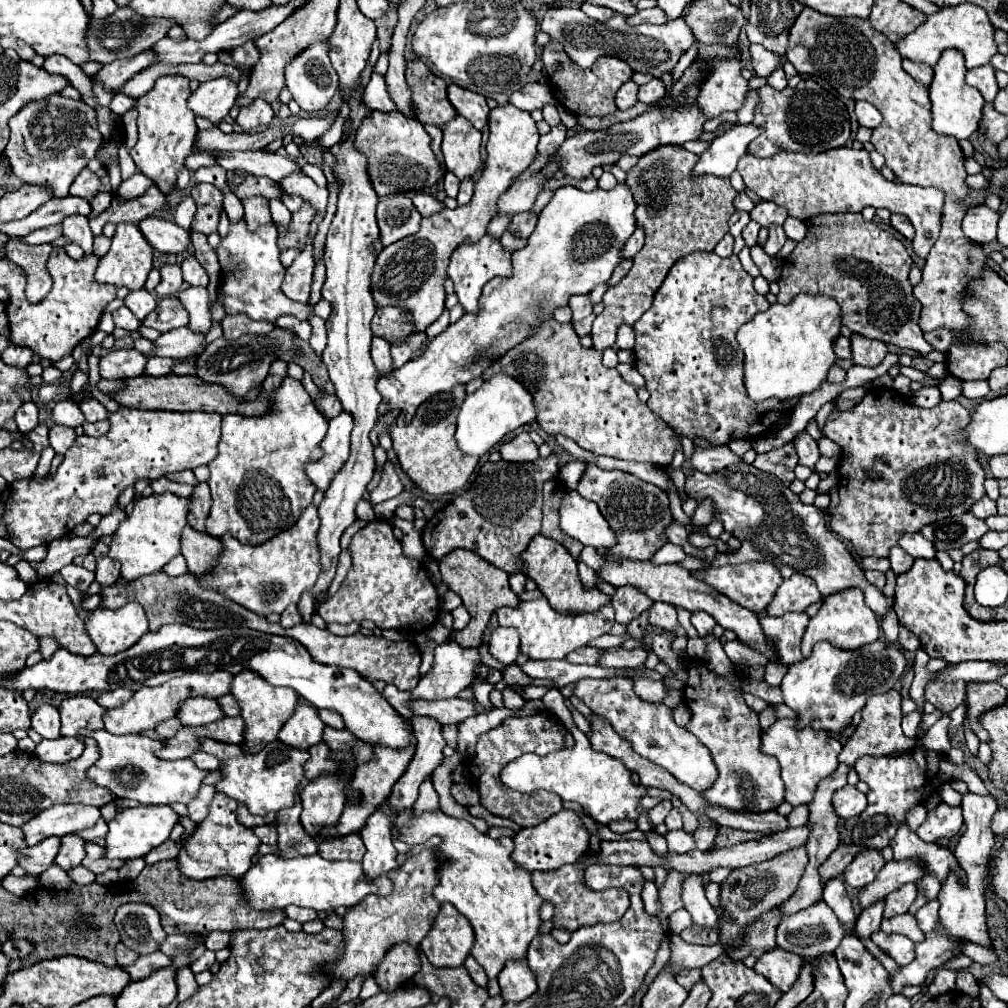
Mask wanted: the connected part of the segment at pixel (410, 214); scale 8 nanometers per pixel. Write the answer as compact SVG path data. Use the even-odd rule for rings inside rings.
M405 195L383 197L377 205L377 223L383 245L391 245L407 235L415 235L419 231L419 221L419 211Z

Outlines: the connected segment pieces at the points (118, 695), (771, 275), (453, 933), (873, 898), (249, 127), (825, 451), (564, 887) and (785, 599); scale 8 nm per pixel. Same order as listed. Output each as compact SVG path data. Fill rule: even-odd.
M115 689L115 691L101 693L101 695L97 697L97 703L99 703L101 707L105 707L105 709L115 709L115 707L123 705L125 701L129 701L131 695L133 695L133 693L127 691L127 689Z
M759 245L751 247L751 257L753 257L753 263L759 267L761 275L767 281L777 281L779 279L779 265L781 265L781 261L777 257L769 257Z
M443 903L431 931L421 941L423 953L435 967L459 967L471 947L473 927L451 903Z
M889 861L885 863L885 867L877 873L875 881L871 881L871 885L865 885L859 891L859 905L861 909L883 901L891 891L899 889L901 885L909 883L909 881L919 881L923 877L923 869L919 869L919 863L915 861Z
M255 99L251 105L241 107L235 121L243 131L261 131L261 129L269 127L269 123L273 121L273 115L275 113L267 101Z
M821 437L818 440L820 454L823 457L839 458L841 456L841 448L827 437Z
M579 861L571 863L571 865L563 865L555 871L533 873L535 891L541 895L543 901L553 903L553 907L555 907L551 921L557 929L567 929L571 933L583 925L615 923L627 911L629 895L625 889L605 889L605 891L587 889L587 885L583 885L583 873L585 873L585 865Z
M793 575L789 579L785 579L779 587L779 591L775 593L771 605L767 605L767 615L779 617L791 611L805 611L811 603L819 601L821 593L815 585L815 581L811 581L807 575Z

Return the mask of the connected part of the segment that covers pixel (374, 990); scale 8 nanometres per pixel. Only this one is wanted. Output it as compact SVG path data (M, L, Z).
M369 977L367 981L363 981L363 987L361 987L361 993L359 993L359 999L363 1001L363 999L369 999L369 997L373 997L373 995L377 995L381 989L379 989L379 985L375 983L375 979L373 977Z

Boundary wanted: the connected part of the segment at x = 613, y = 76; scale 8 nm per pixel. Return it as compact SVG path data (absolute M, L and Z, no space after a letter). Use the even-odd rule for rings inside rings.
M551 39L543 47L543 63L545 63L545 69L547 69L549 81L551 81L553 89L555 89L557 101L573 115L607 117L607 115L615 113L615 109L617 109L615 93L633 75L631 67L623 59L619 59L619 57L599 57L597 63L591 69L579 69L567 57L563 45L559 45L559 41L555 41L555 39Z

